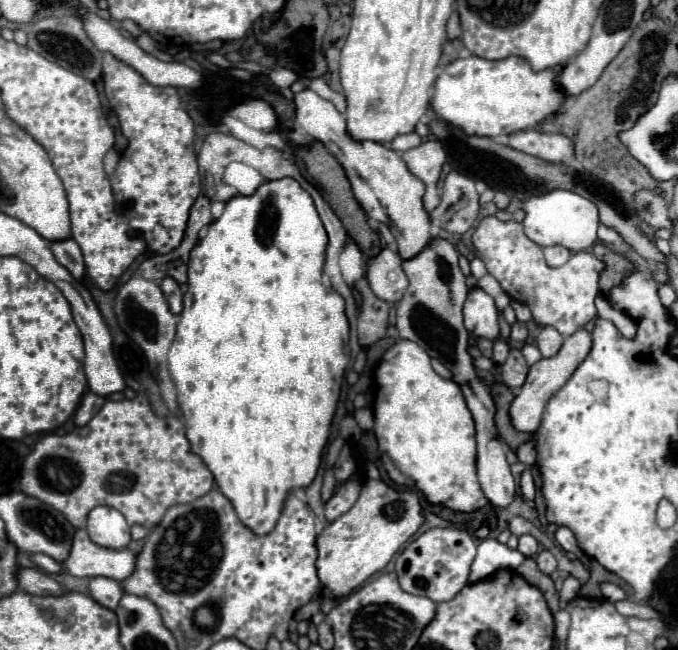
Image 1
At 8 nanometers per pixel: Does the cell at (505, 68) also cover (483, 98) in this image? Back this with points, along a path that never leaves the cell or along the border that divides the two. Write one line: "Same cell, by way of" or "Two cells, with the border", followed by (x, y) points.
Same cell, by way of (513, 79)

